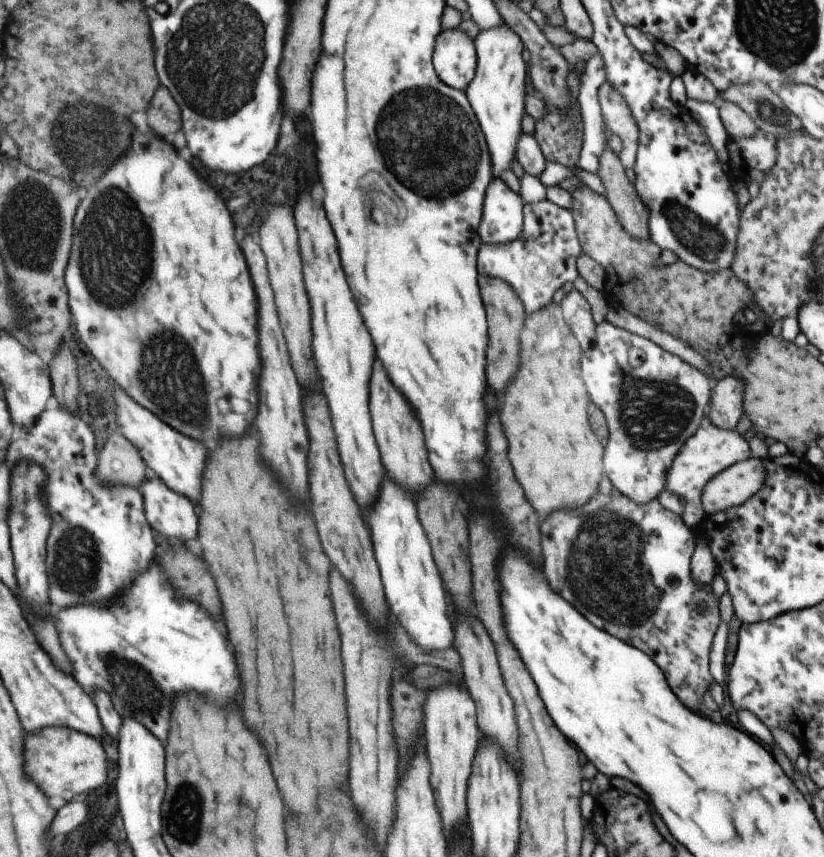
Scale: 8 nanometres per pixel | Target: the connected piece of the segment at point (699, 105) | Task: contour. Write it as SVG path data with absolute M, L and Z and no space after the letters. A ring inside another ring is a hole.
M687 98L684 106L689 108L689 113L696 116L697 122L704 127L707 132L708 139L712 140L712 146L716 150L717 159L720 160L721 167L724 168L726 174L730 171L728 166L727 152L725 149L728 135L719 120L718 108L716 104L709 102L697 102Z

